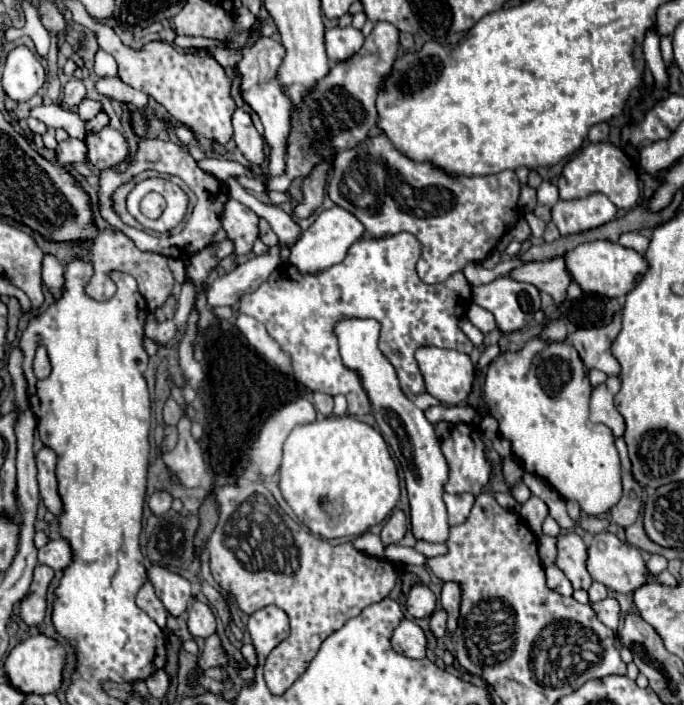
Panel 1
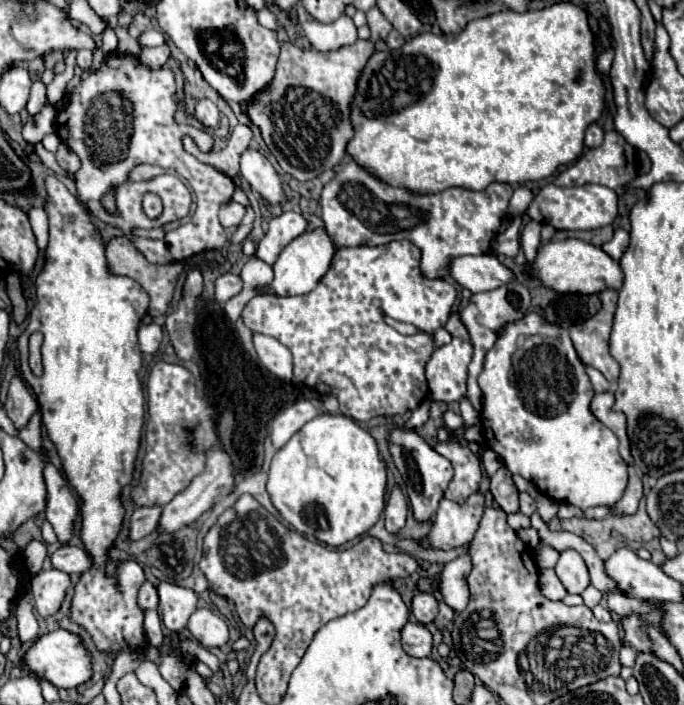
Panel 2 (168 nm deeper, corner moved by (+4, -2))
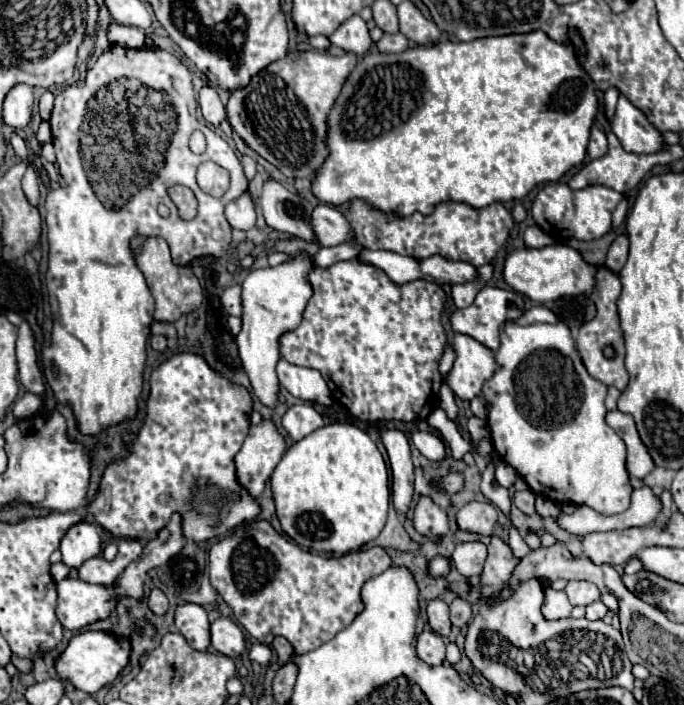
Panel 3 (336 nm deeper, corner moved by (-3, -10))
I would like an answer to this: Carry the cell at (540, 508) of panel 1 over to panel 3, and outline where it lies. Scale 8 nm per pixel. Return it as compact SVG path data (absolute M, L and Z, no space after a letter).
M525 489L525 491L515 491L515 493L513 493L513 503L515 503L523 513L527 513L527 515L535 513L535 495L533 495L533 491L529 491L529 489Z

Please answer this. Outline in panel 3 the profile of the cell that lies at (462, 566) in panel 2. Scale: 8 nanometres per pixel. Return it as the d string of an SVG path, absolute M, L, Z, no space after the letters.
M481 541L471 543L459 543L453 551L453 561L457 565L457 571L465 577L479 575L483 571L483 563L487 559L487 545Z

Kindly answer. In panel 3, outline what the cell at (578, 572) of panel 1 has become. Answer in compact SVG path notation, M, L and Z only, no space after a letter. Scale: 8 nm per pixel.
M569 581L567 583L567 589L565 589L569 601L573 605L589 605L589 603L595 603L599 599L599 589L589 583L589 581Z

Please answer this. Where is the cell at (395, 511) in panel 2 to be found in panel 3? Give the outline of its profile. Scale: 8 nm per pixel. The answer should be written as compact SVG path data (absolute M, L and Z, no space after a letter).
M389 429L381 433L381 441L389 455L391 465L391 497L397 511L405 513L411 503L413 495L413 463L411 463L411 451L409 451L409 439L399 429Z

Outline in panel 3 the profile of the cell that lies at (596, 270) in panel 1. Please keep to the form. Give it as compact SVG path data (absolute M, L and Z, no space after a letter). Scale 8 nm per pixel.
M549 245L541 249L515 249L507 255L503 265L505 283L535 303L555 301L559 297L589 295L595 289L595 267L585 263L579 251L567 245Z

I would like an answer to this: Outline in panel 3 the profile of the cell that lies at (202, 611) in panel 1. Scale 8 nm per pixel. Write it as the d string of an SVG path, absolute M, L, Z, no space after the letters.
M219 617L211 623L211 645L219 653L235 659L245 653L245 635L233 619Z

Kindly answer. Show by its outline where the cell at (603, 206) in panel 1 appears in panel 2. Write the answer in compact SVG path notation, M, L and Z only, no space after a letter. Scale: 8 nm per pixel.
M546 185L542 187L542 191L534 197L532 205L528 207L528 215L530 219L538 221L538 223L548 223L556 229L598 229L604 225L610 225L616 217L616 203L618 197L612 189L604 187L604 185L582 185L582 187L556 187L556 185Z

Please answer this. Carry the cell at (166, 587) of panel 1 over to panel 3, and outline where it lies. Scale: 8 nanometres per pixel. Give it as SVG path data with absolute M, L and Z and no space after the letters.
M185 603L175 611L175 627L195 651L207 651L211 645L211 631L207 611L201 605Z

